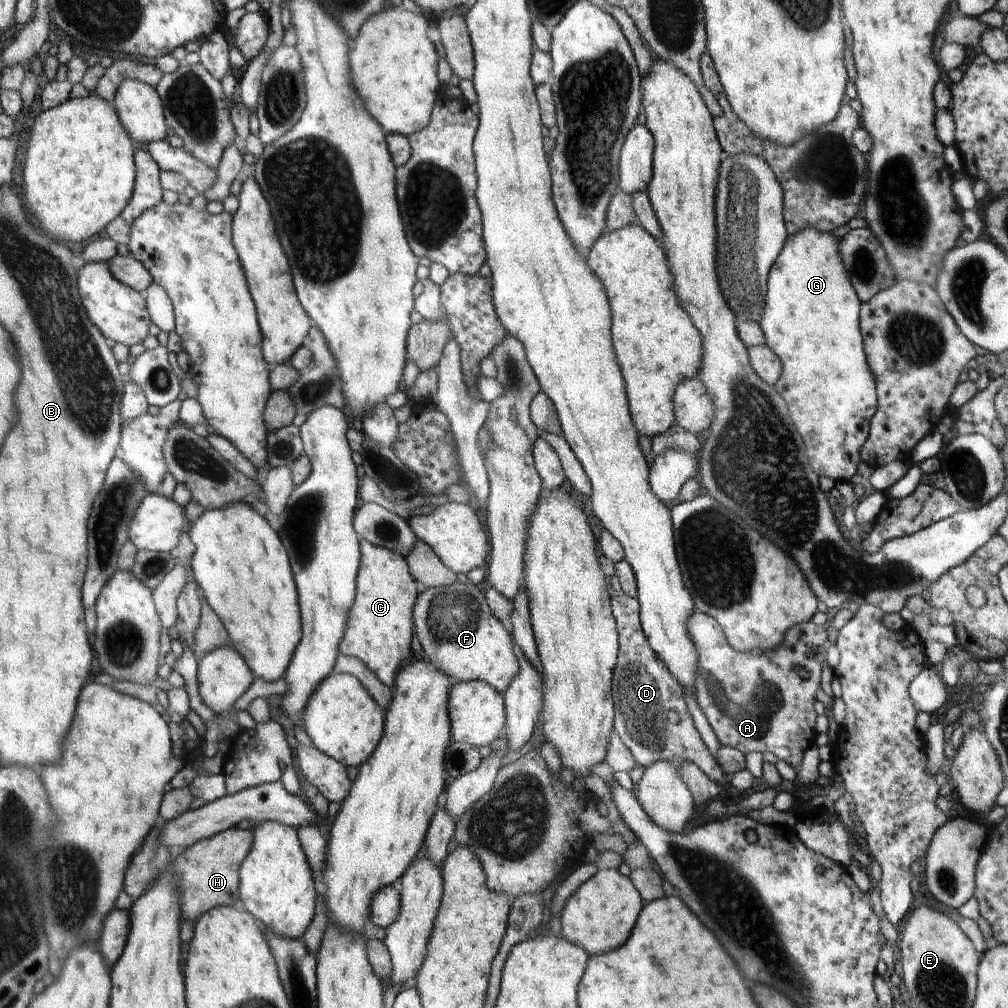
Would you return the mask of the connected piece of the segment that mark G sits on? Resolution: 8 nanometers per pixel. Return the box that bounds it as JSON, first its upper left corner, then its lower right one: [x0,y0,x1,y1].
[759,227,877,482]

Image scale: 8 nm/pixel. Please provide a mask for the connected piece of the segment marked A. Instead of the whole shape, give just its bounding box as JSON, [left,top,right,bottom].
[689,611,826,773]

